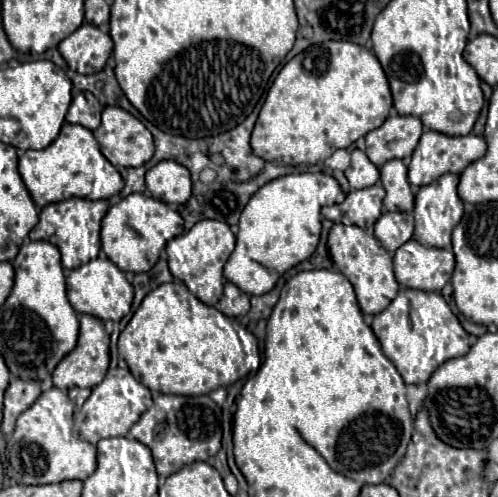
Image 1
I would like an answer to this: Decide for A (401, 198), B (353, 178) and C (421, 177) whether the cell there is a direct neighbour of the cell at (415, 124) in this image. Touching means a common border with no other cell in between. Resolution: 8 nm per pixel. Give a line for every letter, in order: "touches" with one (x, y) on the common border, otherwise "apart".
A: touches (391, 159)
B: touches (370, 160)
C: touches (417, 144)

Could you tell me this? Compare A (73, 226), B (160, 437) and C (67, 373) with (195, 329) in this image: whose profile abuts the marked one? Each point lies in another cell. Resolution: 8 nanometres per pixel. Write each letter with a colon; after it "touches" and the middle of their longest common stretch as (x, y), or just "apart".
A: apart
B: touches (179, 394)
C: touches (108, 358)

